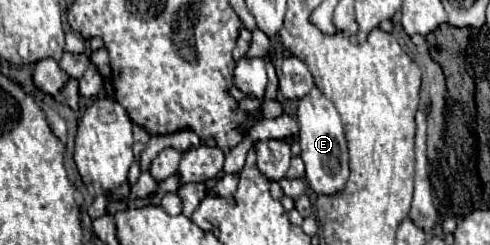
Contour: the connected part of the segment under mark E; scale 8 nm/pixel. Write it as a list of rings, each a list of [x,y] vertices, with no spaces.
[[[314,87],[306,97],[300,99],[296,117],[300,125],[298,143],[302,147],[302,161],[306,165],[308,185],[318,195],[338,195],[346,187],[350,165],[348,165],[348,147],[342,131],[342,121],[334,103],[328,97],[324,97],[320,89]]]

